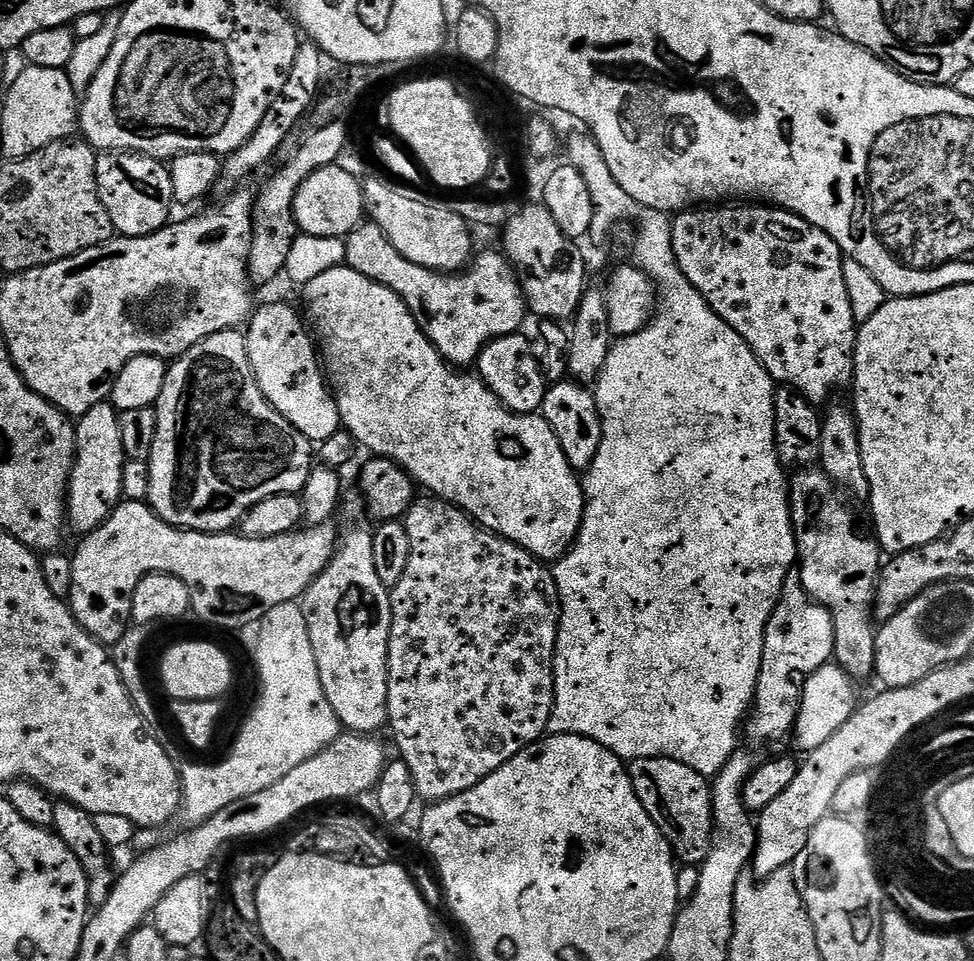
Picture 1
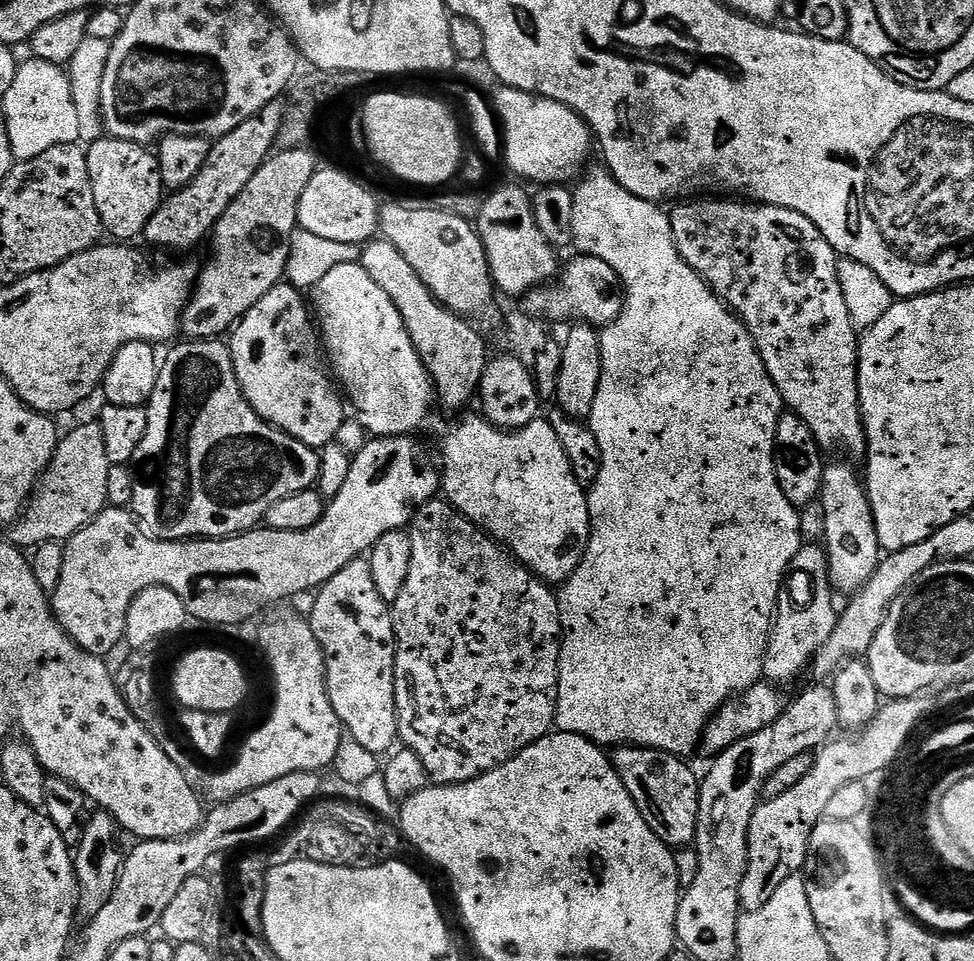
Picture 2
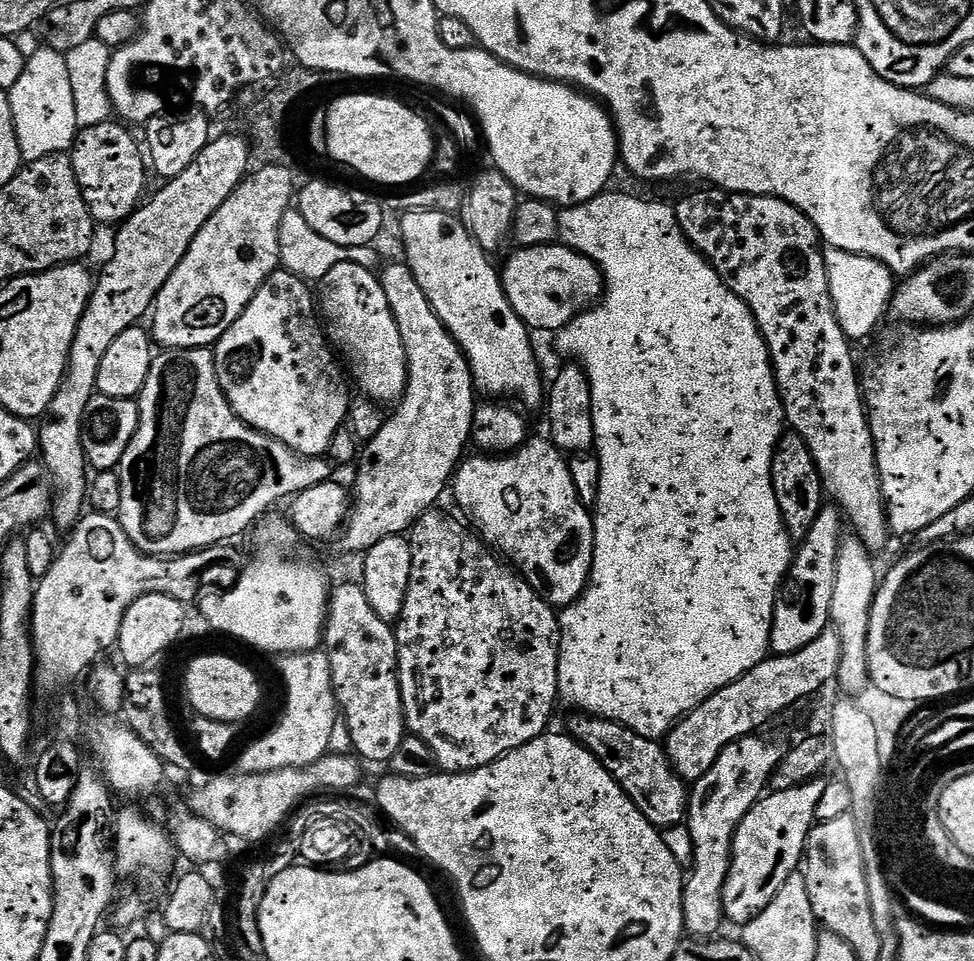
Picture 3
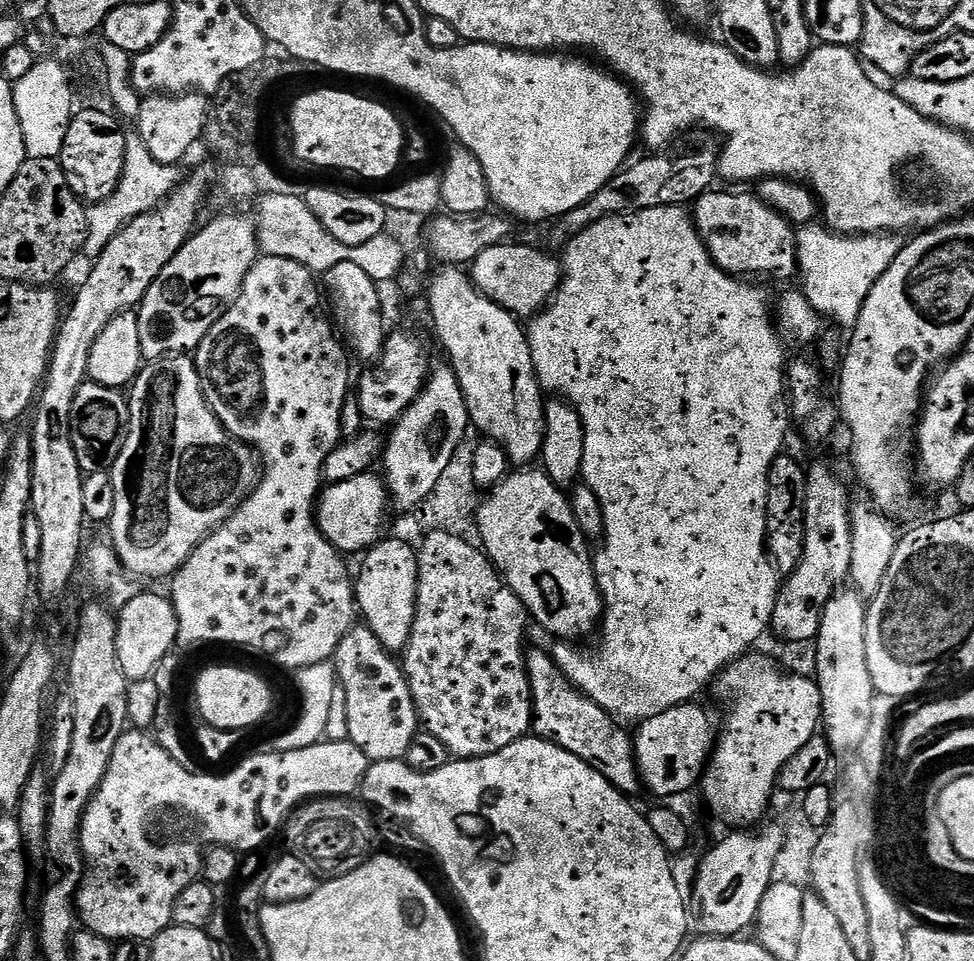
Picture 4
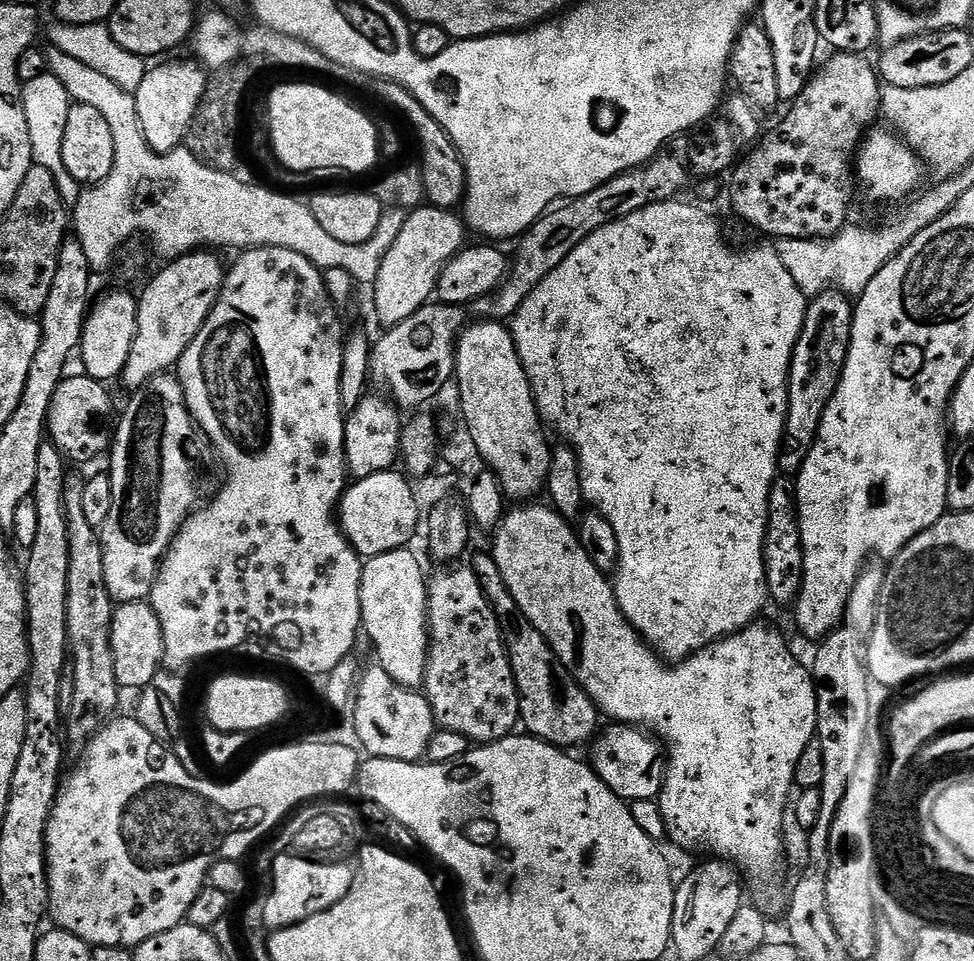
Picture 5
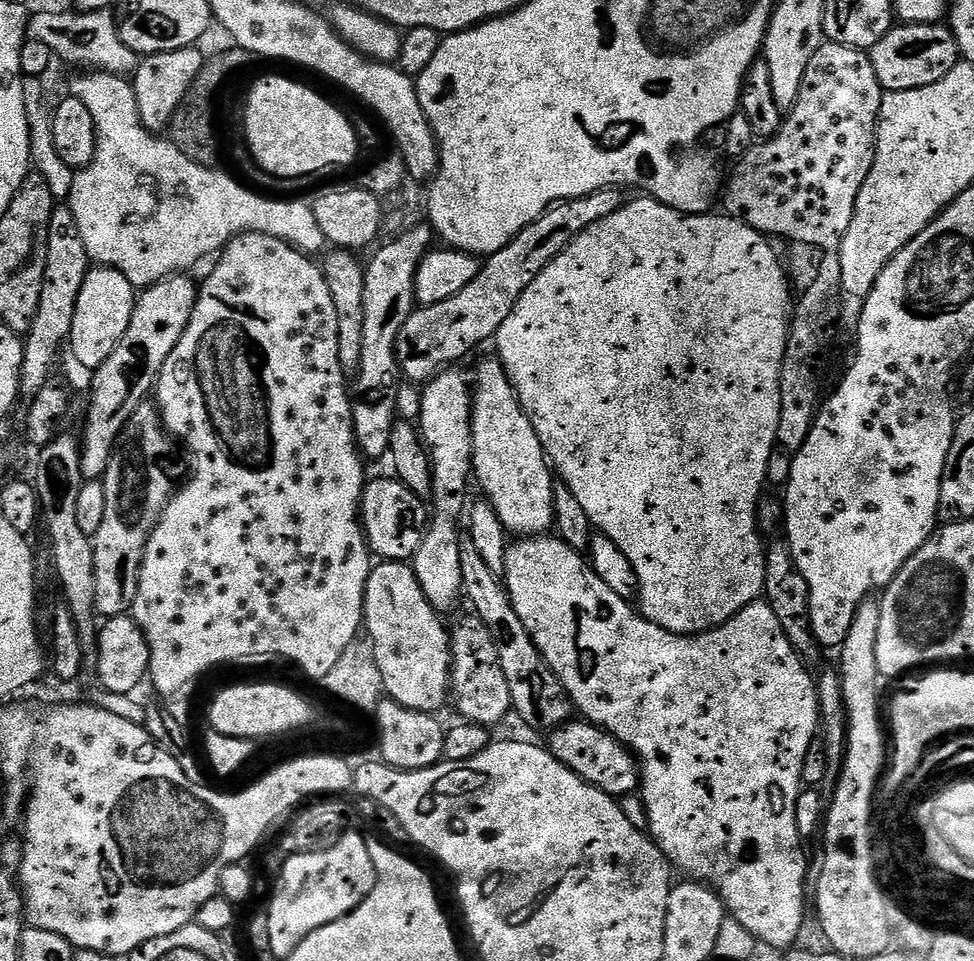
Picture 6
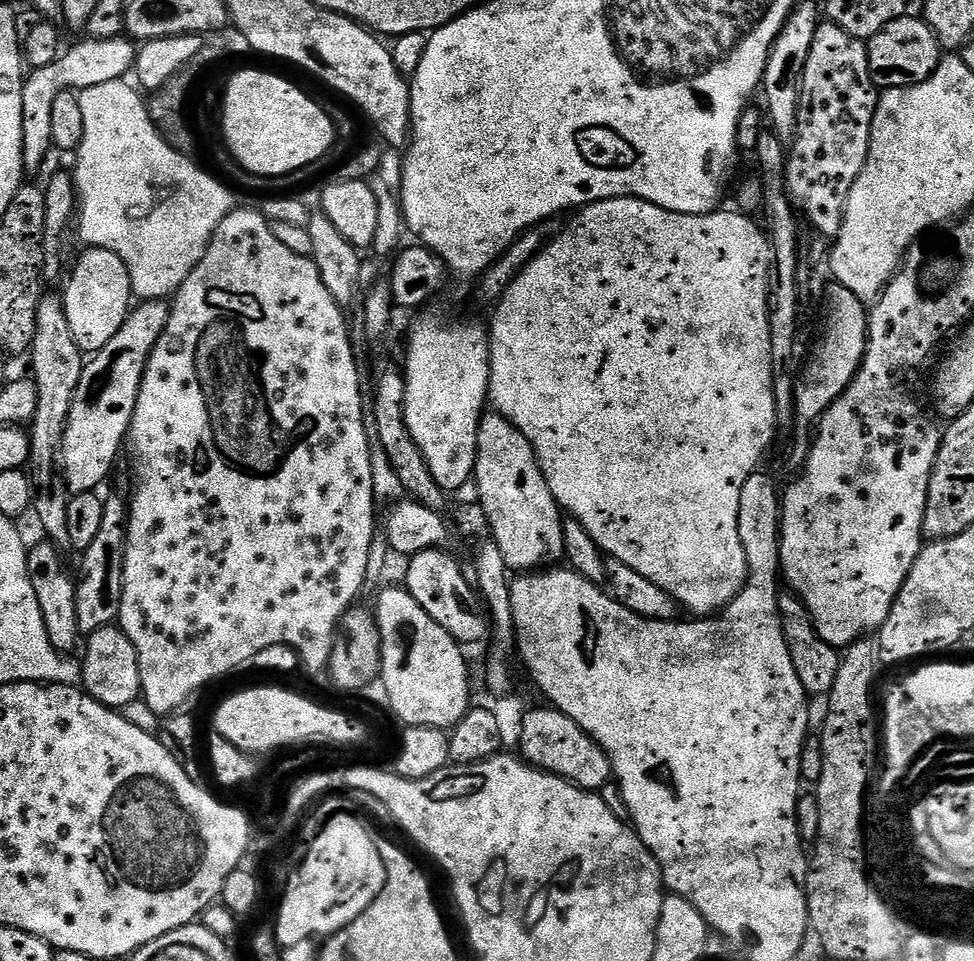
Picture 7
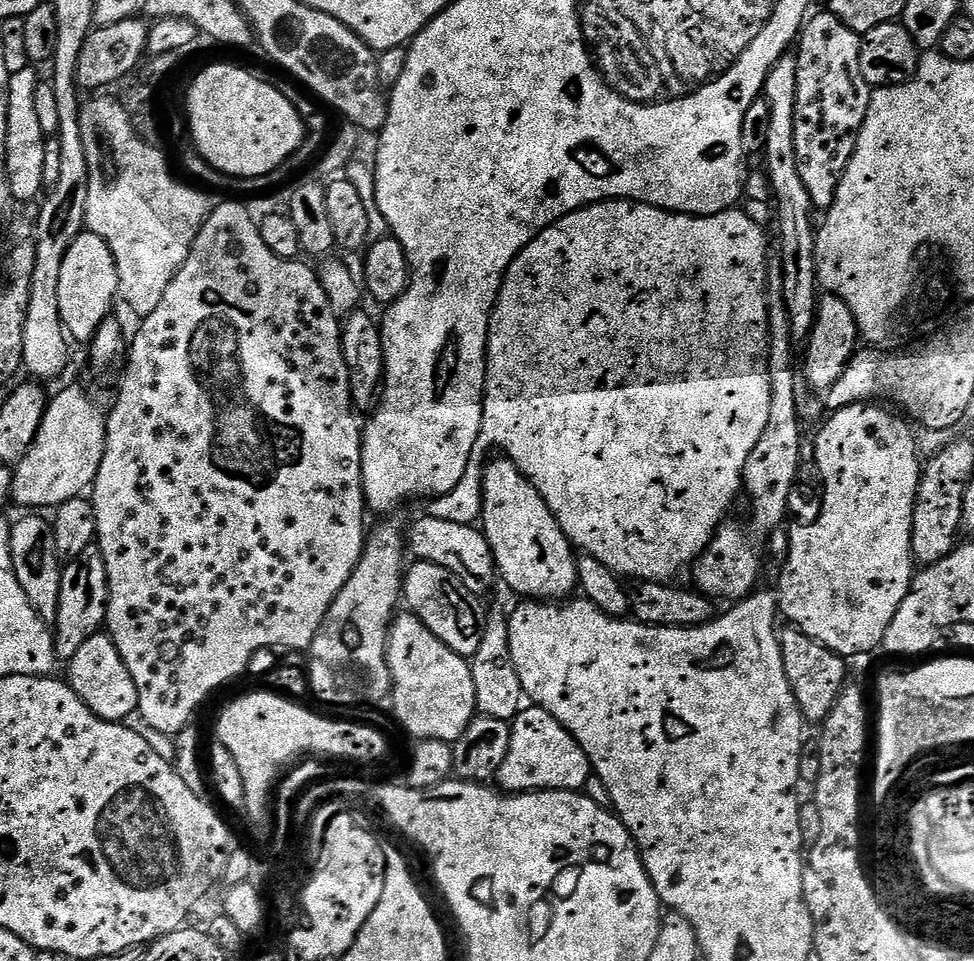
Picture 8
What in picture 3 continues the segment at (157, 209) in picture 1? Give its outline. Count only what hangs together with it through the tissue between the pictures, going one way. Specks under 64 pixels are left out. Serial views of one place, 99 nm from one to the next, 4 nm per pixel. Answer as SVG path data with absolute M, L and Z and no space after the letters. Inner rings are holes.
M107 122L79 129L76 142L70 149L74 174L82 190L82 198L97 225L119 226L140 207L145 199L144 183L150 177L146 156L136 140L120 122Z

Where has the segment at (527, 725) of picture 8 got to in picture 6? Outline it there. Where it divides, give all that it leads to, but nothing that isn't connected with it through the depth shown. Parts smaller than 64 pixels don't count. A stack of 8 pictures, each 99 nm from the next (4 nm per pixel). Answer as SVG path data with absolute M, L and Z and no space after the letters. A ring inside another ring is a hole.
M569 722L561 728L551 729L552 736L546 741L546 747L562 766L574 770L586 781L593 784L598 790L602 790L608 796L621 798L633 795L637 791L640 782L640 765L637 757L625 744L612 736L605 728L599 728L596 724L587 722Z

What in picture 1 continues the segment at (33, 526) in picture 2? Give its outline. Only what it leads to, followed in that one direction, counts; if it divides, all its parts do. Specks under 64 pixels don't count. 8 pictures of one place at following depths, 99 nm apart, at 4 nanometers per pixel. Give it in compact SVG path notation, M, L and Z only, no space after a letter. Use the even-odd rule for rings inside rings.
M105 402L86 410L84 416L75 421L76 462L68 477L66 497L66 520L80 531L92 532L110 518L110 514L122 503L123 468L126 461L122 446L120 413L111 402Z

